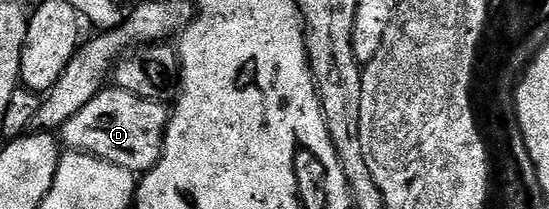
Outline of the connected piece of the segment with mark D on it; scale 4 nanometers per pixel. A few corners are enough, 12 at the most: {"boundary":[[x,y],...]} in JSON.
{"boundary":[[113,86],[60,129],[63,145],[145,174],[162,152],[153,99]]}

